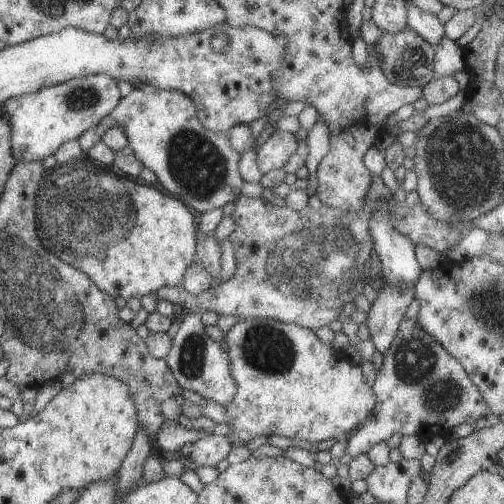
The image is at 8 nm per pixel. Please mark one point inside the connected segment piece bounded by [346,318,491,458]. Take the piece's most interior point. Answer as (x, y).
(421, 389)

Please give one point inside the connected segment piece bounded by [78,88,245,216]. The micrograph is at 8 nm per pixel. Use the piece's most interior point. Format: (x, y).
(199, 166)

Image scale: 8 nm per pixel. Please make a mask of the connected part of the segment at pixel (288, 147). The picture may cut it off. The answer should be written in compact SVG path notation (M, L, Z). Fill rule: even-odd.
M282 130L274 131L258 151L255 151L258 168L262 174L283 168L296 152L299 142L294 133Z

